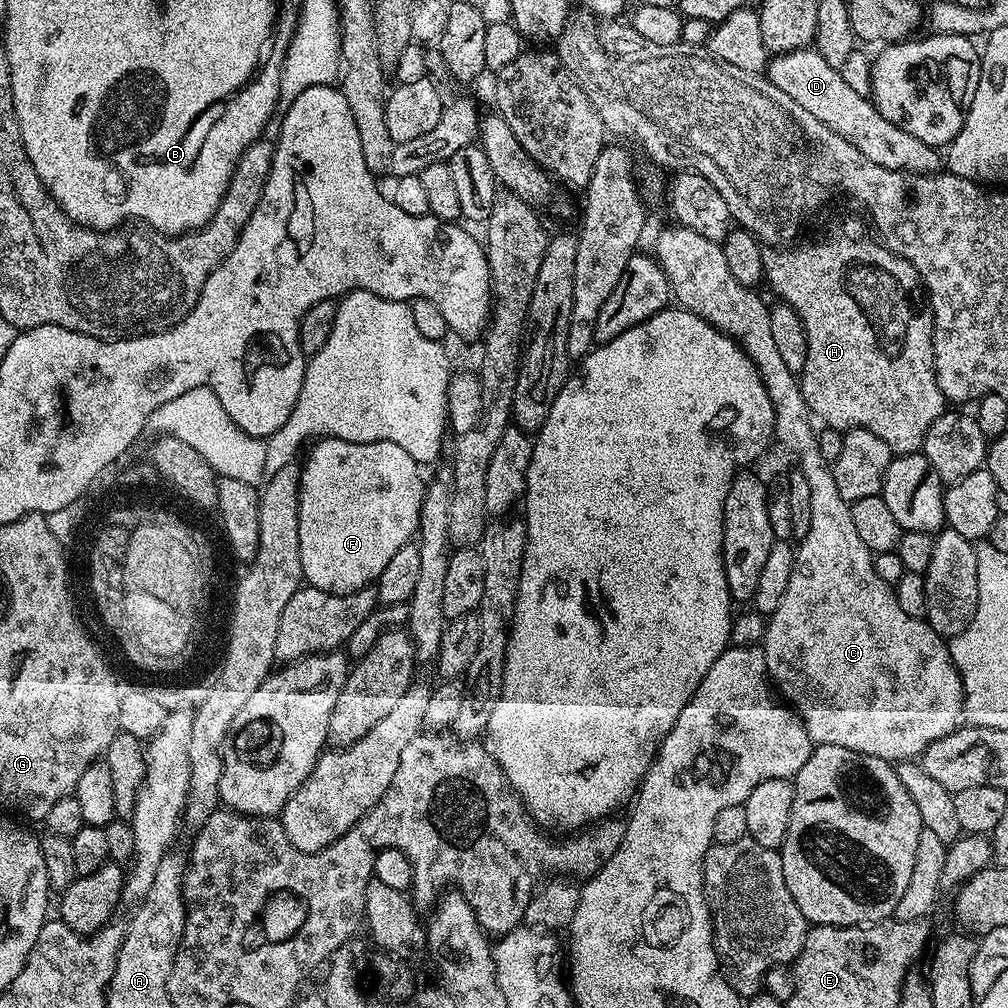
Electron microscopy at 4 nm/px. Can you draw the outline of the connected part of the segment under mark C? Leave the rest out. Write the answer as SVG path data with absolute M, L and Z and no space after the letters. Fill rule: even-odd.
M679 226L671 227L664 228L657 234L654 255L659 260L666 278L670 282L675 303L688 312L698 314L703 320L710 322L719 332L725 332L726 335L732 337L743 348L746 355L754 361L756 369L760 372L762 382L770 394L770 402L774 406L774 414L776 415L775 439L777 441L781 440L800 459L798 470L810 482L810 530L799 541L800 548L798 544L795 549L794 570L790 570L790 582L786 585L786 594L782 594L782 602L778 602L778 610L774 610L766 620L762 647L764 649L764 661L768 667L768 675L774 681L779 695L791 705L796 715L804 721L813 745L846 746L846 750L854 750L858 754L870 754L874 758L882 758L889 762L918 758L926 750L926 746L930 746L930 742L934 742L938 736L948 736L951 732L955 732L966 720L962 678L950 658L945 637L939 636L928 625L927 619L919 620L906 615L902 611L902 606L898 606L895 587L882 582L882 578L878 578L878 574L874 570L874 553L866 546L866 542L862 542L862 538L858 538L854 521L850 519L851 503L844 500L842 494L838 494L838 482L834 482L831 467L825 462L820 453L818 432L815 427L812 429L813 421L810 419L804 396L800 392L798 376L786 368L781 355L778 354L777 343L773 341L773 331L770 330L771 314L769 305L764 305L763 298L758 294L759 291L742 286L742 282L738 282L738 278L734 278L734 274L730 274L730 265L726 263L726 254L717 241L702 238L702 234L694 234L694 230L686 230Z

